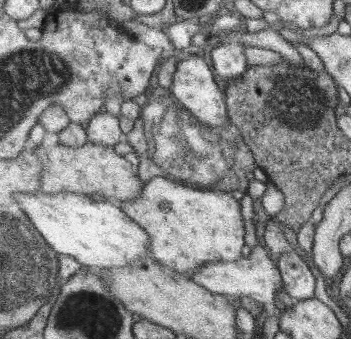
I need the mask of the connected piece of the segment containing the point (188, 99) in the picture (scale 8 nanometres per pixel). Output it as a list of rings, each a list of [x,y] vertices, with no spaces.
[[[200,53],[192,59],[183,60],[178,63],[171,91],[173,91],[175,98],[182,103],[186,111],[193,112],[193,115],[201,118],[203,120],[202,123],[205,123],[207,126],[223,128],[222,125],[227,122],[234,123],[228,112],[229,104],[226,100],[226,92],[221,92],[219,84],[215,82],[213,70],[209,68],[209,64],[203,60]]]

